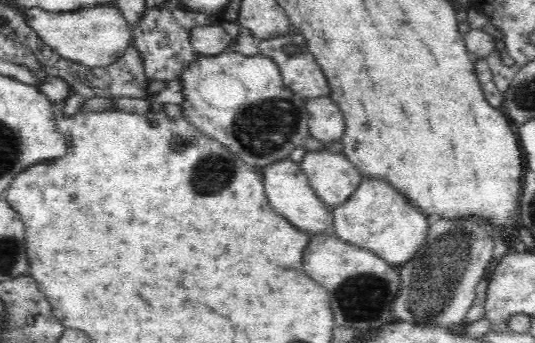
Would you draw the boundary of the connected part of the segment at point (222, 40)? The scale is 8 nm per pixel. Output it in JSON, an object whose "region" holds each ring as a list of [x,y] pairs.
{"region":[[[196,25],[189,31],[189,41],[198,54],[212,56],[228,50],[233,45],[230,34],[218,25]]]}

